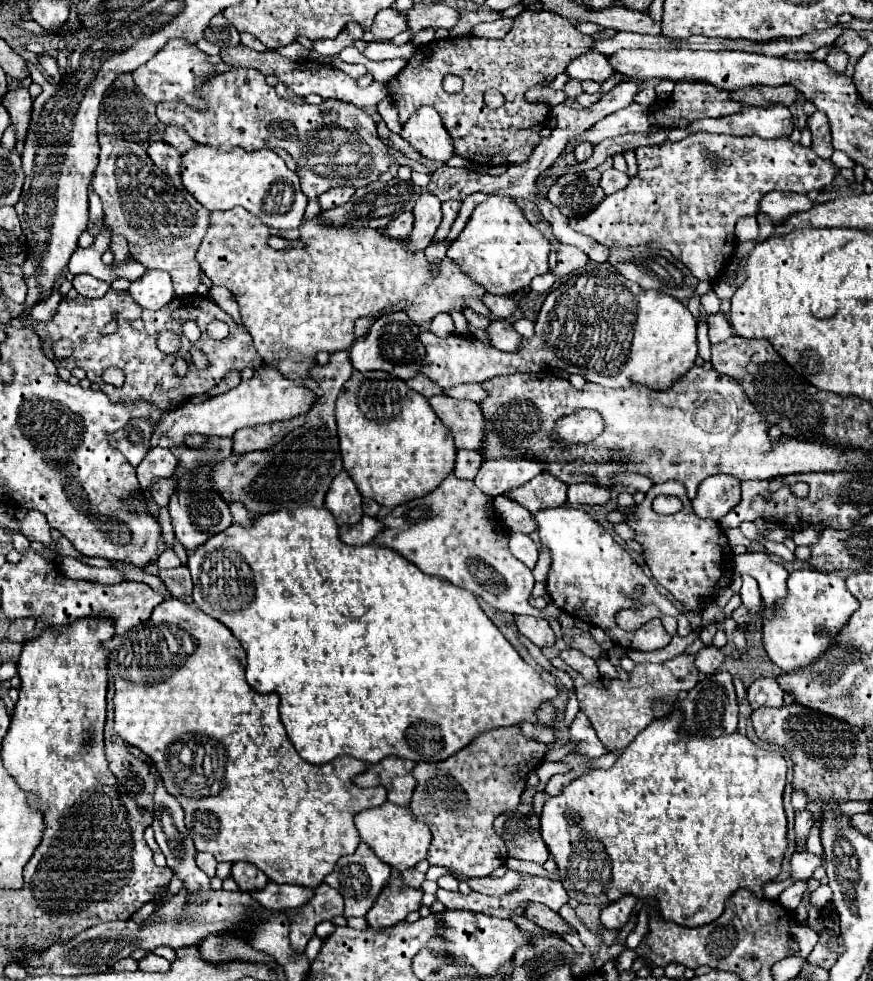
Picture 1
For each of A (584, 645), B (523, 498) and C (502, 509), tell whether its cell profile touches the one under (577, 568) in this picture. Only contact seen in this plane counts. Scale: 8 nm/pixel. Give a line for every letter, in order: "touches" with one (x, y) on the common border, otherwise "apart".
A: touches (569, 614)
B: touches (549, 506)
C: touches (533, 521)

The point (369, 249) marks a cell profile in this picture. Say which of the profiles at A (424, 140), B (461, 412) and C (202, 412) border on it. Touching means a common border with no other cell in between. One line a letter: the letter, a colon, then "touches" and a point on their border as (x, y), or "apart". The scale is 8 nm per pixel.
A: apart
B: apart
C: touches (286, 377)

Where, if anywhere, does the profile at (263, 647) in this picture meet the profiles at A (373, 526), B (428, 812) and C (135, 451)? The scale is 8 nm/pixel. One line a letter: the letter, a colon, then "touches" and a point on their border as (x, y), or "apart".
A: touches (348, 543)
B: touches (467, 744)
C: apart

